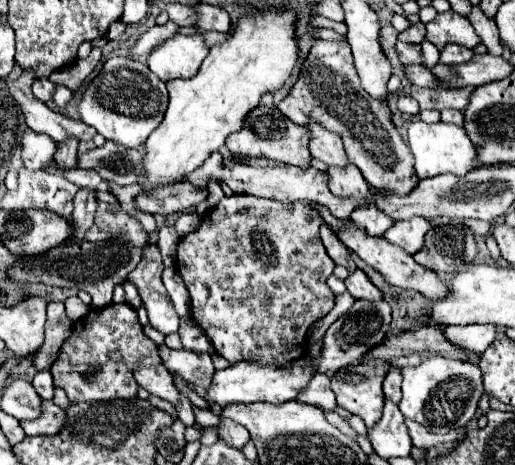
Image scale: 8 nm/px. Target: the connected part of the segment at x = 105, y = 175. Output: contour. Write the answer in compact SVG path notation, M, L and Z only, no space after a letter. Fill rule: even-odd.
M106 140L102 148L78 154L78 168L96 170L106 182L114 182L118 186L130 186L136 184L136 180L140 180L140 174L144 172L142 166L144 156L146 156L144 148L132 150L112 140Z

